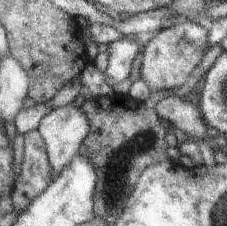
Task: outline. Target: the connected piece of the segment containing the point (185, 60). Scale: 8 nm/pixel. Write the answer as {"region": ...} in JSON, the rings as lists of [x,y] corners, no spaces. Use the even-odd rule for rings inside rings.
{"region":[[[179,22],[147,37],[145,46],[141,66],[142,80],[153,93],[164,91],[171,94],[173,89],[181,87],[189,79],[191,71],[201,63],[207,51],[207,31],[199,24]]]}

